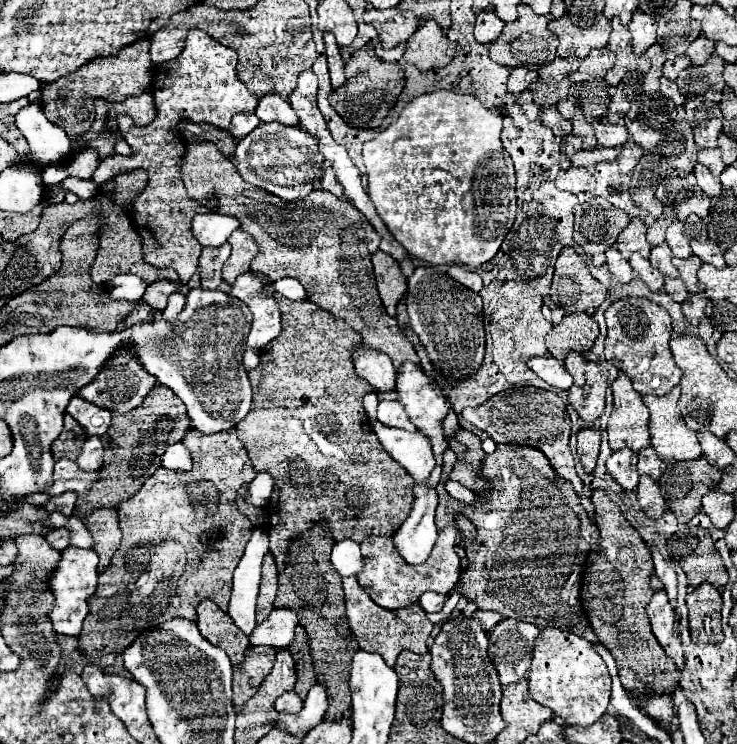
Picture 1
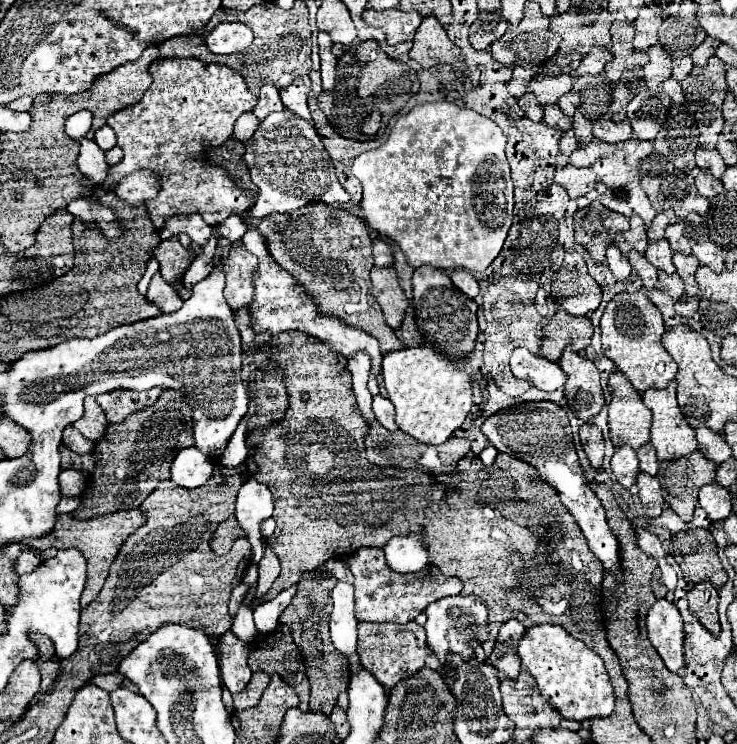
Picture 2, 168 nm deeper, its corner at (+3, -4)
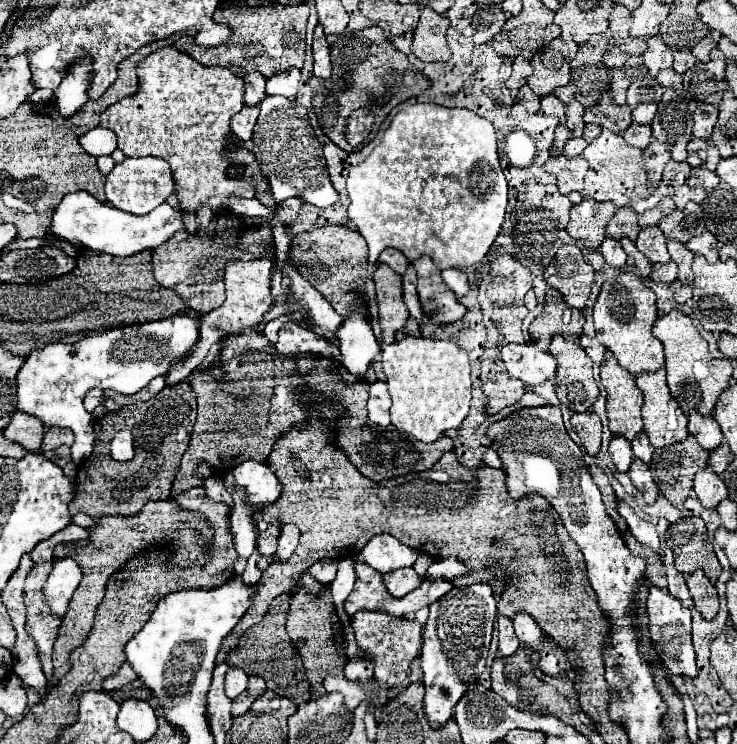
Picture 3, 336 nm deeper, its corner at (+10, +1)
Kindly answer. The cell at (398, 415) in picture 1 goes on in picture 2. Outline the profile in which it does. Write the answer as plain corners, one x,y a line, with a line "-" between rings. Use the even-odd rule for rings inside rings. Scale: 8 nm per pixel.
377,394
377,396
373,398
373,412
375,412
375,418
381,422
383,428
387,428
387,430
397,430
395,410
393,410
389,398

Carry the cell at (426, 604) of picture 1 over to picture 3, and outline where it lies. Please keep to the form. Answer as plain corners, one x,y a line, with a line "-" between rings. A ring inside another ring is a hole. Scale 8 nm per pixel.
476,583
470,587
454,587
450,593
440,597
430,605
430,615
424,625
422,635
422,671
424,671
424,711
428,721
434,727
442,727
454,711
452,707
466,693
466,689
482,675
490,637
492,623
496,617
496,601
492,589
486,583

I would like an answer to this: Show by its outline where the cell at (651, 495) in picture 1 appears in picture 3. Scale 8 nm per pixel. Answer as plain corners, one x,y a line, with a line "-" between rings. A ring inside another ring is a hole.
634,459
628,475
630,475
634,487
642,493
644,501
652,505
652,503
658,499
658,487
656,487
656,483
654,483
654,479
652,479
652,475
650,475
648,465
642,463
640,459

